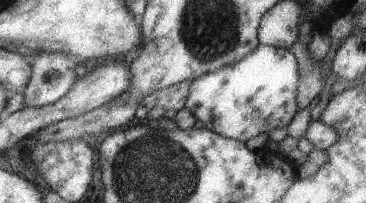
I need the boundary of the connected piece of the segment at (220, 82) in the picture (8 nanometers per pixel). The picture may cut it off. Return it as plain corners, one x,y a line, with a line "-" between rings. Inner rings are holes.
259,44
254,52
250,52
242,60
193,80
185,108
204,124
204,128
218,132
216,134
224,138
246,143
250,138
256,138
256,134
262,130
269,133
274,130
246,126
286,126
292,122
294,114
298,113
299,81
298,61
291,50
-
240,128
242,132
256,134
240,136

